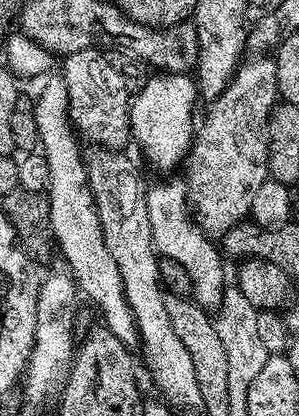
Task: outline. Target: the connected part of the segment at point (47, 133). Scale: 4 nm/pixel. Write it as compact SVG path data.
M55 71L55 72L52 72L51 74L48 74L46 76L46 79L43 82L45 83L41 89L41 93L38 99L36 97L36 99L34 100L33 109L34 109L34 116L37 122L37 131L38 131L39 144L40 144L39 147L40 147L41 152L43 151L43 155L45 157L45 167L47 169L47 183L49 185L49 189L47 189L47 196L50 201L50 227L51 227L51 233L52 233L52 240L55 242L58 252L60 249L65 259L63 260L64 264L67 266L68 271L70 271L71 274L74 276L75 282L76 282L76 288L82 294L84 292L87 295L88 299L95 306L99 307L100 311L102 312L101 315L103 317L102 319L103 325L109 328L110 332L113 333L113 335L117 337L119 341L125 344L126 347L130 349L136 348L139 343L139 330L136 327L136 319L133 317L132 310L129 309L127 298L125 297L124 282L121 279L121 273L118 272L118 266L117 264L114 263L114 258L112 257L112 255L110 255L109 249L106 248L104 233L101 230L101 221L97 214L96 201L92 195L91 186L88 184L87 167L86 167L86 160L83 154L83 149L80 149L77 143L77 141L79 142L79 139L78 139L78 136L75 134L75 130L73 126L71 126L71 122L70 122L70 115L68 113L68 86L65 85L65 79L63 77L63 74L62 72L59 72L59 71Z

